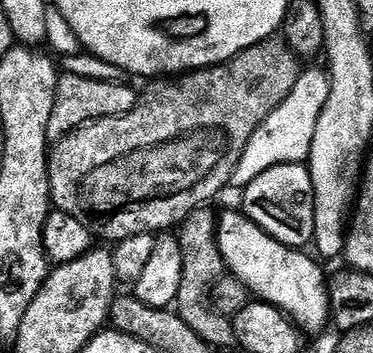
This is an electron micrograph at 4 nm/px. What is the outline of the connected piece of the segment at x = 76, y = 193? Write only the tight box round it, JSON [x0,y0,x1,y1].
[48,39,302,224]

